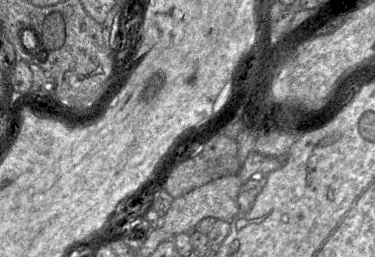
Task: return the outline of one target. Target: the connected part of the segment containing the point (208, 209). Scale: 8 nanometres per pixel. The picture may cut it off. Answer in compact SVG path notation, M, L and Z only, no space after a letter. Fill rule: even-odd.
M237 174L226 175L173 198L169 209L161 219L161 229L168 236L175 236L178 233L190 233L204 218L231 221L239 213L238 195L242 184Z

